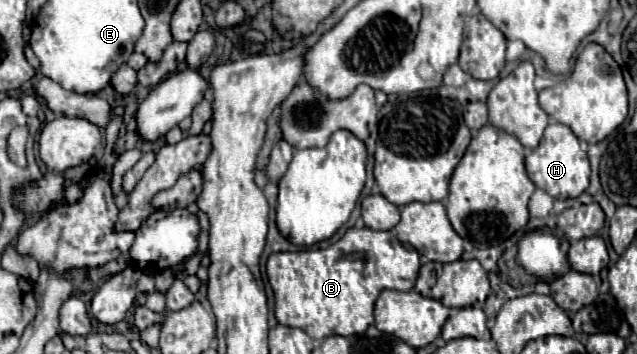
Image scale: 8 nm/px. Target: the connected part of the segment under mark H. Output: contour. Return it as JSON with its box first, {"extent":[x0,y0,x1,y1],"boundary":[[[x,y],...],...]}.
{"extent":[526,123,590,199],"boundary":[[[550,123],[544,131],[540,145],[532,149],[526,157],[526,171],[538,189],[544,189],[548,195],[556,199],[568,199],[578,197],[582,191],[586,191],[590,177],[590,161],[586,151],[580,149],[580,143],[570,127],[562,123]]]}

